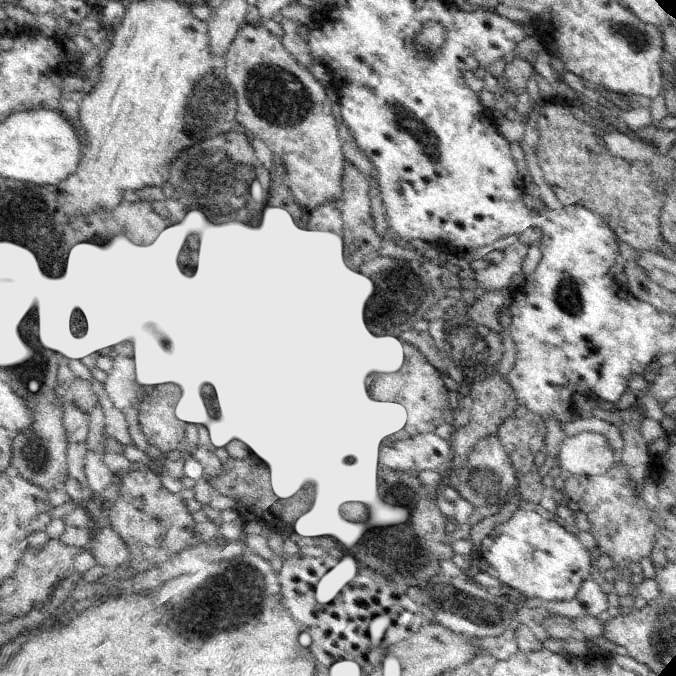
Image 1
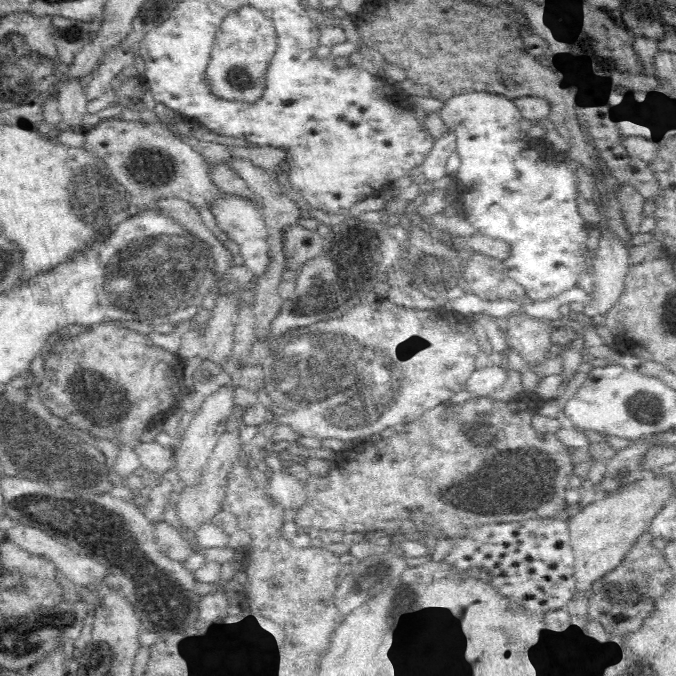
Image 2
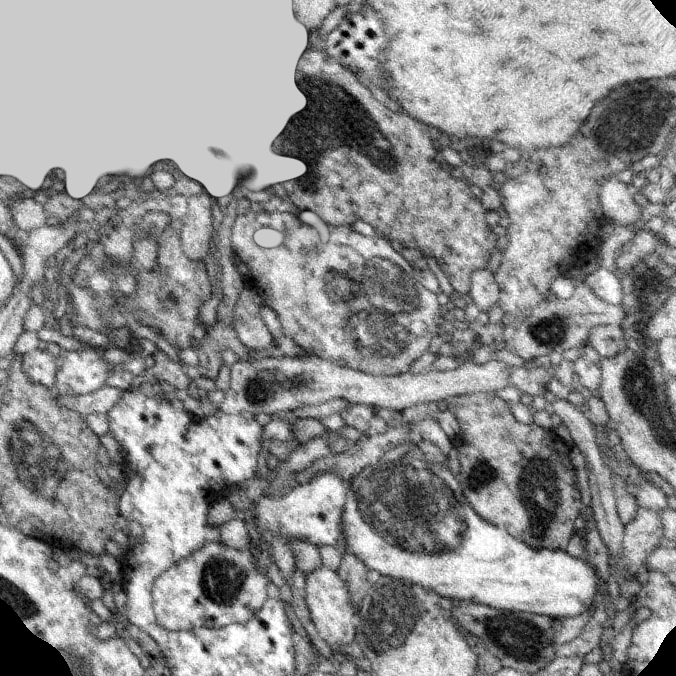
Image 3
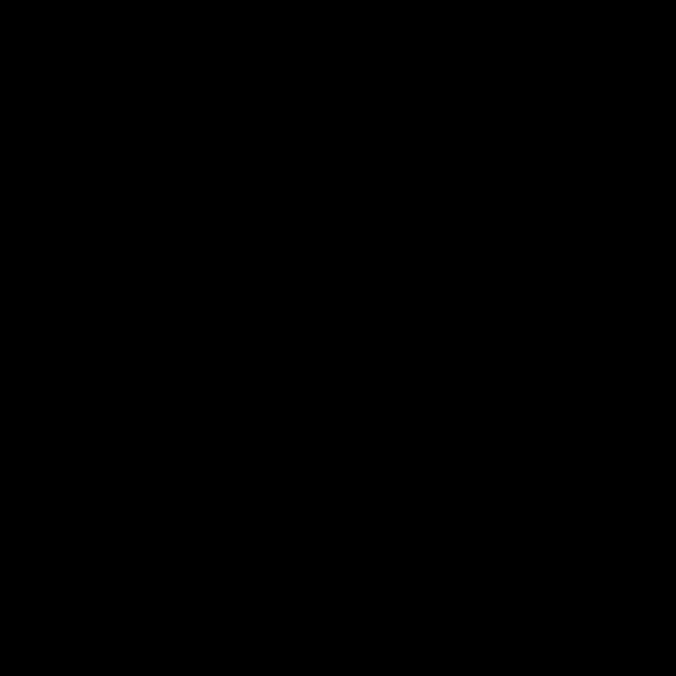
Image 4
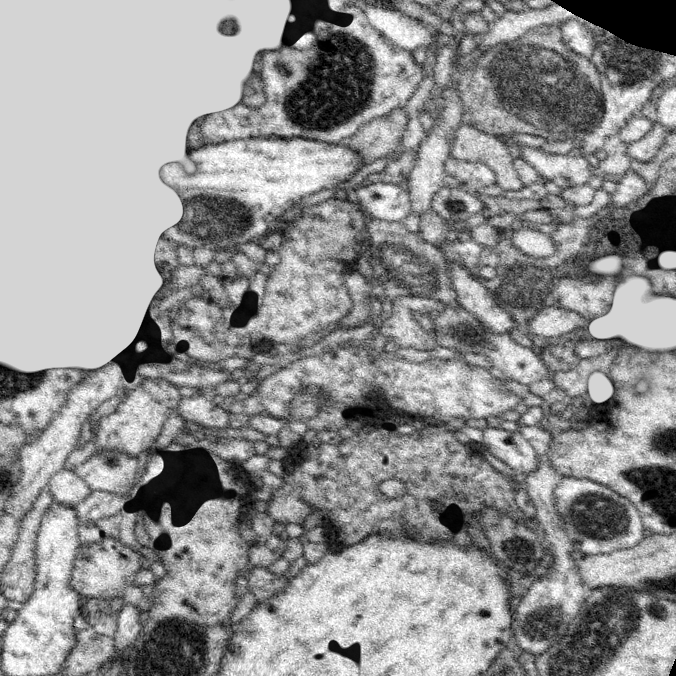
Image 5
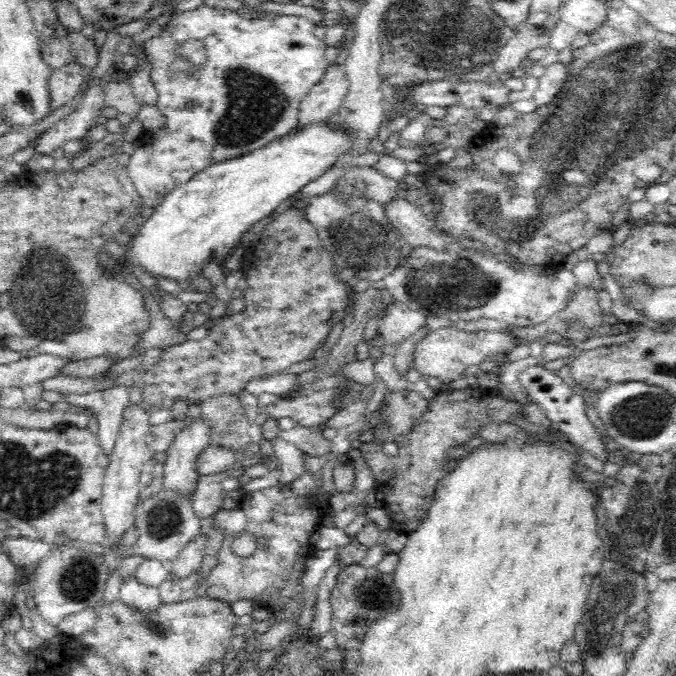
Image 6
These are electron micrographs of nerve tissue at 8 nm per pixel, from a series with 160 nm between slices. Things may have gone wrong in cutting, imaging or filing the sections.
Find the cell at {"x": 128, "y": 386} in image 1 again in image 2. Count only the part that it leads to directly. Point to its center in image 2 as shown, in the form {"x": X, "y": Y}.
{"x": 200, "y": 439}

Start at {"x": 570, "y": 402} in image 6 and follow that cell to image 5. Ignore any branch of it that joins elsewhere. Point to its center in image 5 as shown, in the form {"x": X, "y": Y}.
{"x": 512, "y": 448}

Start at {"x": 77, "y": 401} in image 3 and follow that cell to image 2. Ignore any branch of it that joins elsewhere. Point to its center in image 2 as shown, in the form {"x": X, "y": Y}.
{"x": 434, "y": 164}

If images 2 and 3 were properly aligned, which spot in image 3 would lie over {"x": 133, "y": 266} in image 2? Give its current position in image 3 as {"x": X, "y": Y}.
{"x": 426, "y": 537}

